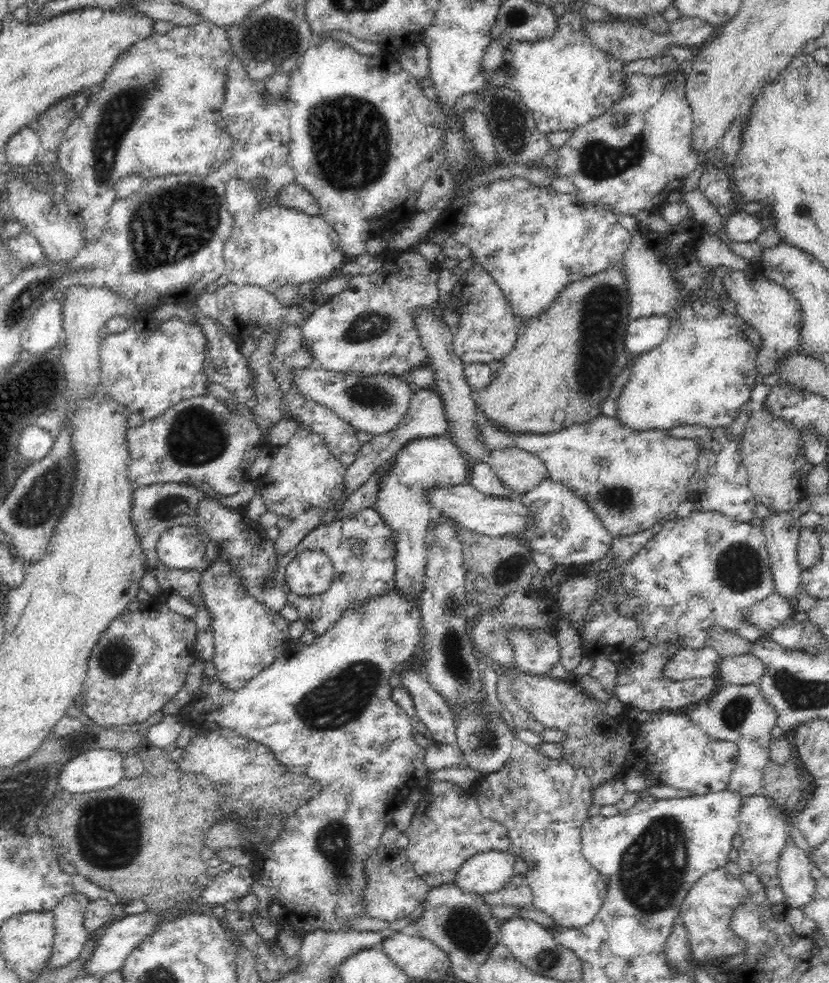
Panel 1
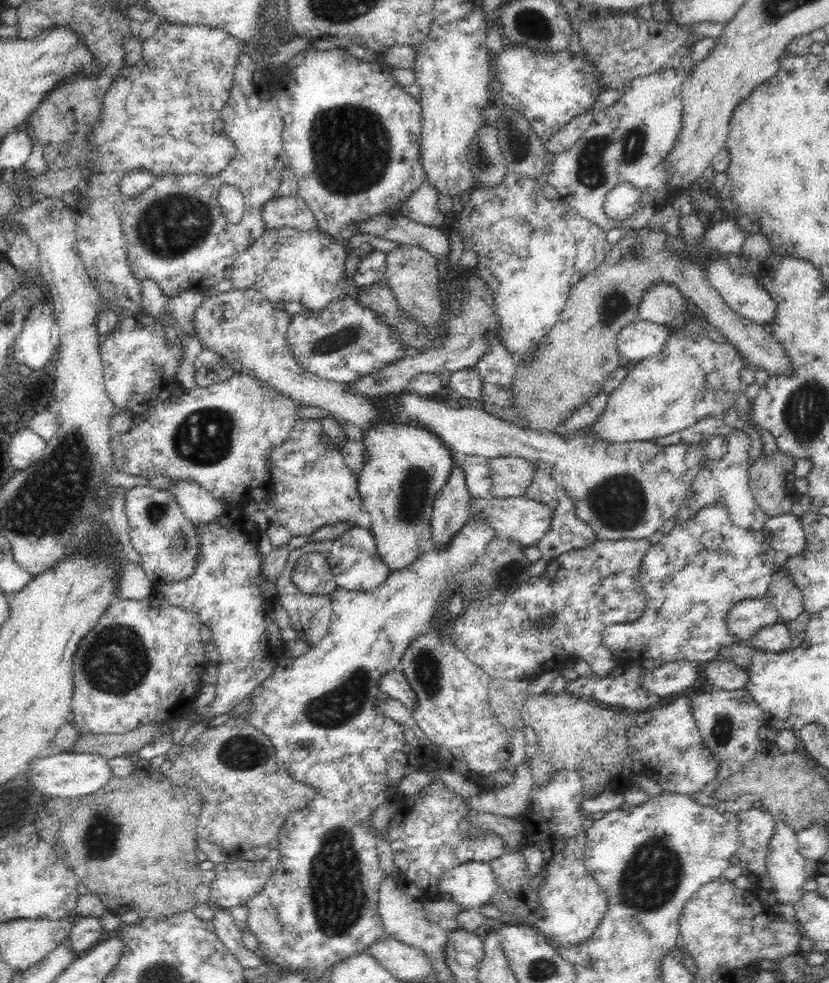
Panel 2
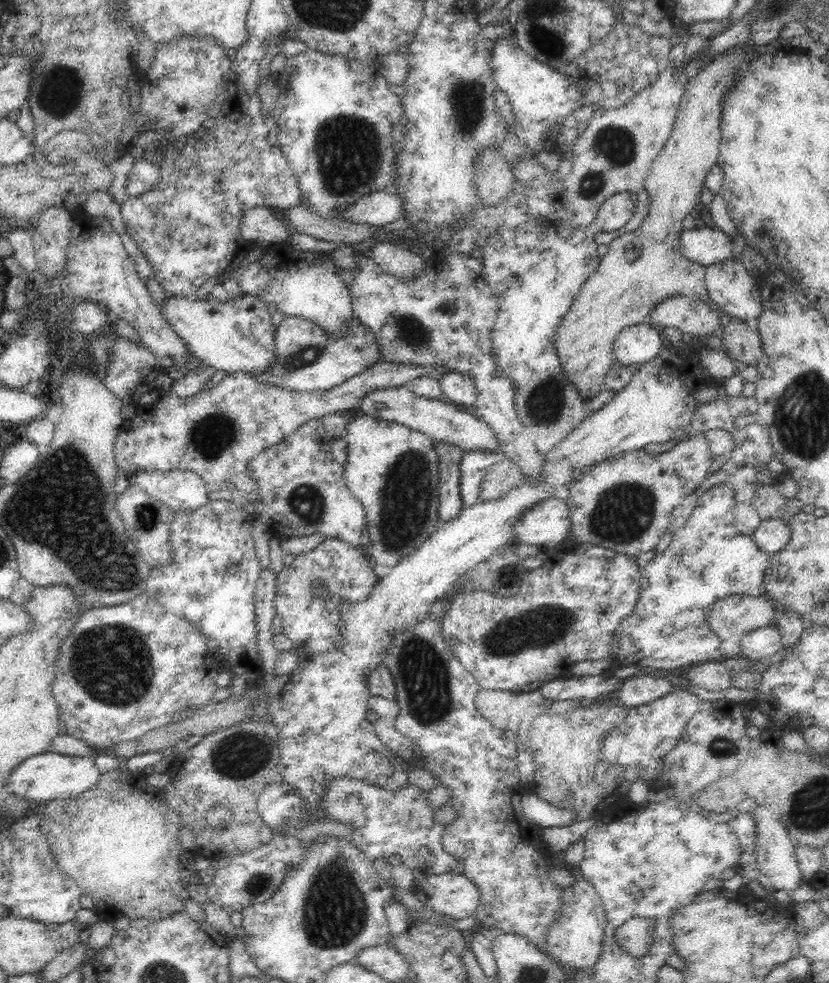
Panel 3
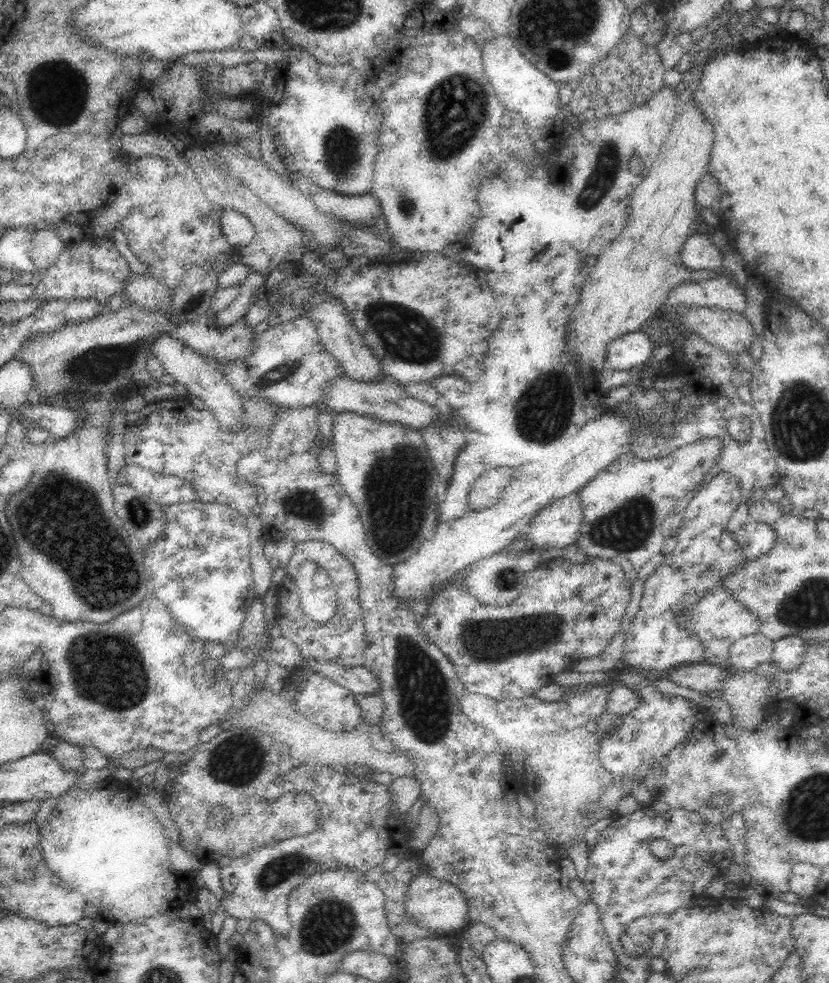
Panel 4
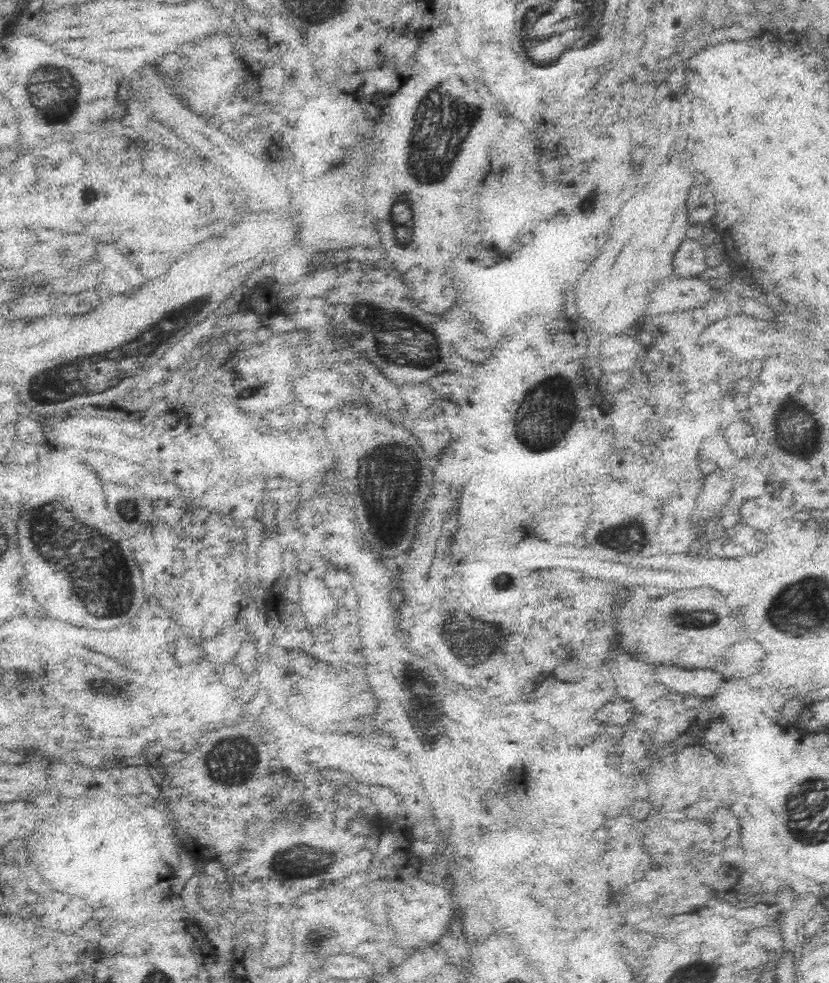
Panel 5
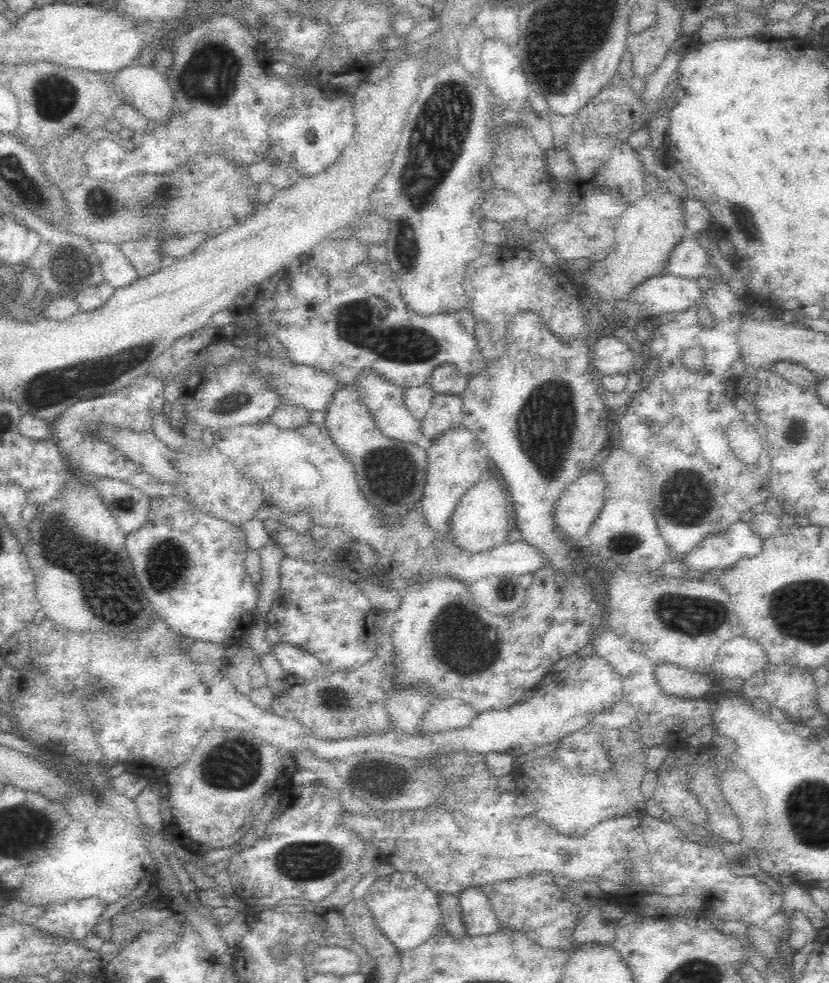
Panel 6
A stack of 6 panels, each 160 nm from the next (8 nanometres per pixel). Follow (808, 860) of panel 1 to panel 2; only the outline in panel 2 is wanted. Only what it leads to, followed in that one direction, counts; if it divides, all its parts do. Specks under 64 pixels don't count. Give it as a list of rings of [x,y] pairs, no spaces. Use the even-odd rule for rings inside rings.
[[[775,824],[773,837],[769,842],[768,886],[777,900],[795,905],[805,891],[802,884],[809,875],[804,865],[806,860],[799,851],[796,834],[787,824]],[[776,830],[780,834],[776,836]],[[794,844],[794,846],[788,846]]]

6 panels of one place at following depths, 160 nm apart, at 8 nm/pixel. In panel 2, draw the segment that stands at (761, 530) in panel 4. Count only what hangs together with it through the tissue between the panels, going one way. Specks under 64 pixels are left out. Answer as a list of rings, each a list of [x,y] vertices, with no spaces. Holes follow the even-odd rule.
[[[788,514],[769,517],[761,531],[774,550],[796,556],[805,546],[806,536],[798,516]]]

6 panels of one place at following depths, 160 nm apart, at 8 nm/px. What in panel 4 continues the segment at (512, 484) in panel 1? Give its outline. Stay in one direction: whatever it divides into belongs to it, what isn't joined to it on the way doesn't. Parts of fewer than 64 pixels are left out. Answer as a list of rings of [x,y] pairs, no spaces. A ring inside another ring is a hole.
[[[504,467],[486,472],[483,478],[470,489],[469,510],[482,510],[500,502],[509,485],[510,477],[510,469]]]

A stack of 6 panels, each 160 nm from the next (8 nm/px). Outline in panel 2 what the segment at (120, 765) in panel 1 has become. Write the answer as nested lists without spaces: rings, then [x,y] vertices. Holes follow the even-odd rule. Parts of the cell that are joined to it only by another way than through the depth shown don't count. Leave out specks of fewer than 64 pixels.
[[[50,750],[30,762],[26,778],[30,780],[32,788],[44,796],[58,796],[58,798],[76,798],[93,794],[104,788],[112,778],[112,769],[108,767],[108,760],[95,753],[71,753],[70,751]]]

